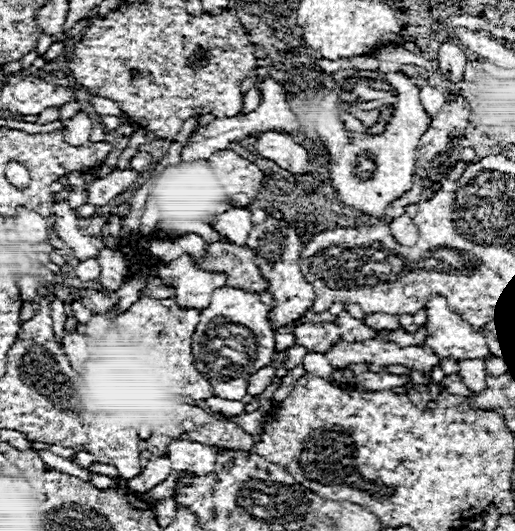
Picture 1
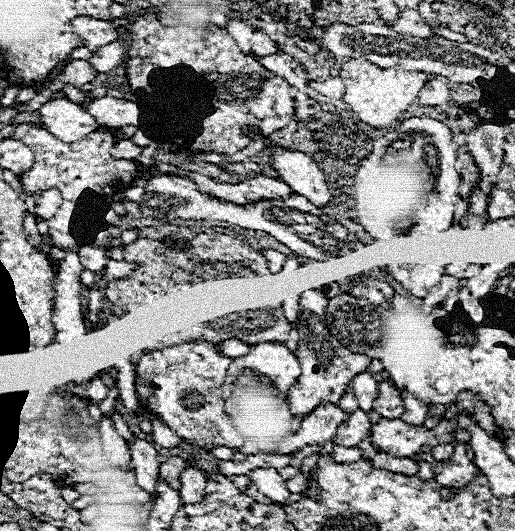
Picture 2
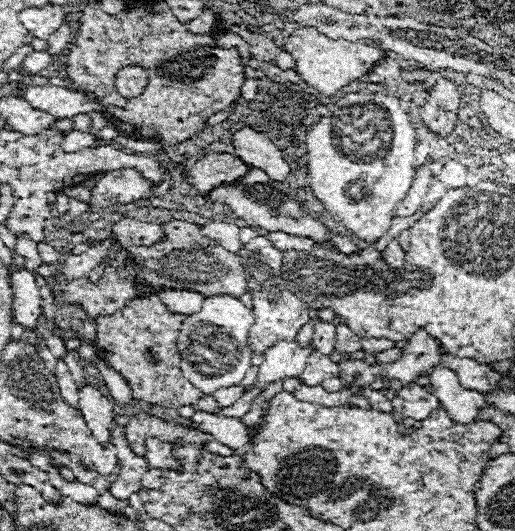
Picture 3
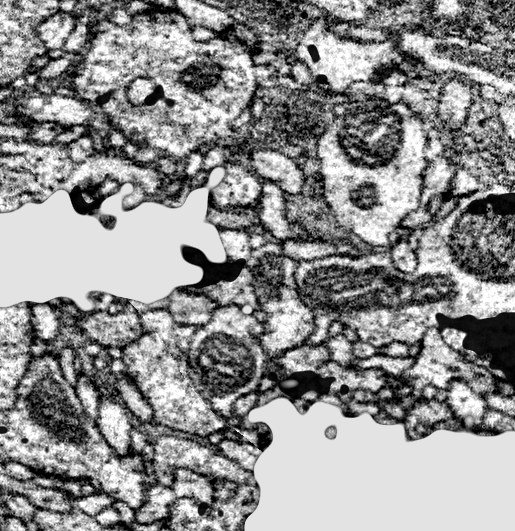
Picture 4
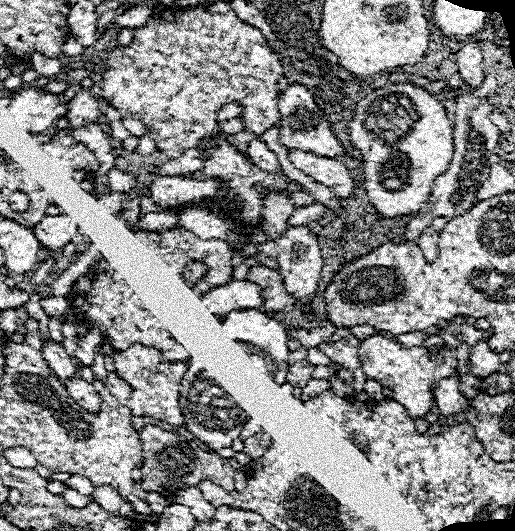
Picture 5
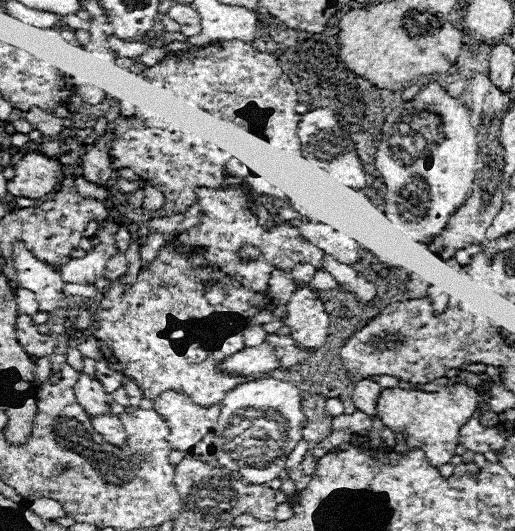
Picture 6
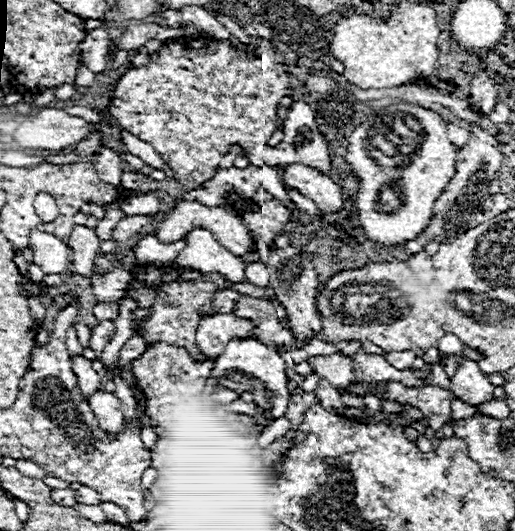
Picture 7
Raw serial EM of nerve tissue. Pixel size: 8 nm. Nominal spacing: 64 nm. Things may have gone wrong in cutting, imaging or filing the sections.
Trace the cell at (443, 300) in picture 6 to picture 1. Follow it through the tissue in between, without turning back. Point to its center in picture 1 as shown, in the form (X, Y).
(403, 228)

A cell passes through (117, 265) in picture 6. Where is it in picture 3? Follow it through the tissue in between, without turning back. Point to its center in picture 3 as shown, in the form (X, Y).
(122, 187)

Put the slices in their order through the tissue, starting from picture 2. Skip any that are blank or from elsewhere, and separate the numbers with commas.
2, 3, 4, 1, 7, 5, 6

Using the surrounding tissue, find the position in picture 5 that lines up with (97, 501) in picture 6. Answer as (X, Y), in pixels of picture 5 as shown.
(67, 451)

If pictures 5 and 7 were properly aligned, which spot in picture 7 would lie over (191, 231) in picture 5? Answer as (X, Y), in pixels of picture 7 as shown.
(195, 262)

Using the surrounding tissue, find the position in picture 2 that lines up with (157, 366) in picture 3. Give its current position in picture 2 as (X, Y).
(199, 408)

